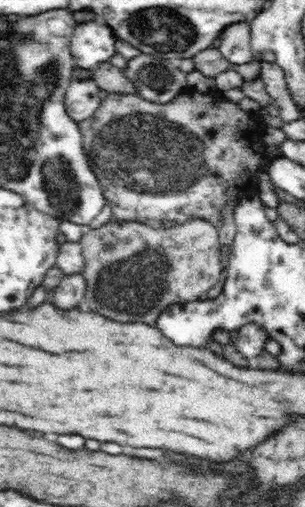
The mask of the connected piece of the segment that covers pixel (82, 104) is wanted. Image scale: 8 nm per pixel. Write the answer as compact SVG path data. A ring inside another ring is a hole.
M94 79L88 80L73 80L66 91L63 99L64 111L74 121L84 121L92 116L101 104L100 93L101 89L96 84Z

